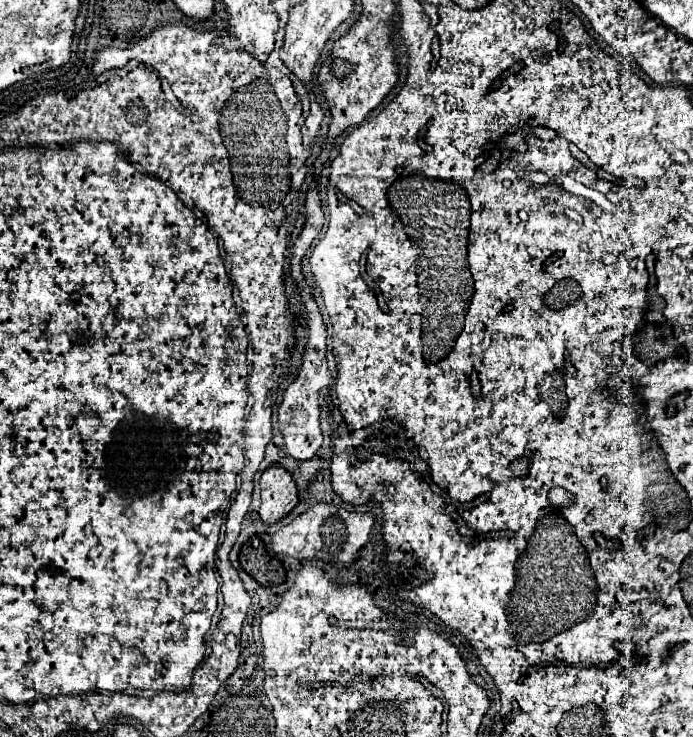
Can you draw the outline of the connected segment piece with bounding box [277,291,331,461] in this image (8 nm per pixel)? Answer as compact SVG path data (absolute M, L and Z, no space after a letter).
M301 291L301 299L305 303L305 311L307 311L307 321L309 321L309 337L307 337L307 351L303 355L303 367L299 371L299 377L287 387L283 403L279 407L279 429L281 435L285 439L285 449L291 457L295 457L297 461L309 461L315 457L317 449L323 443L323 435L321 435L321 427L319 427L319 391L323 387L329 385L331 377L329 377L329 369L327 369L327 349L325 349L325 323L323 317L319 313L319 307L313 299L311 293L303 293Z

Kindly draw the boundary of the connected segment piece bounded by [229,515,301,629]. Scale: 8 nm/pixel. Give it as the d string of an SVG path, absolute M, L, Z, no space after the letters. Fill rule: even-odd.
M249 515L243 521L241 533L231 549L231 565L237 569L245 591L251 595L251 607L247 611L247 619L245 619L245 627L243 629L257 629L257 625L261 623L261 617L271 613L273 609L277 609L279 599L291 589L291 585L295 583L295 575L301 569L301 561L295 561L287 555L273 555L269 549L269 541L273 537L273 533L277 533L281 527L285 525L285 521L279 521L275 525L265 525L263 521L259 521L257 515Z

